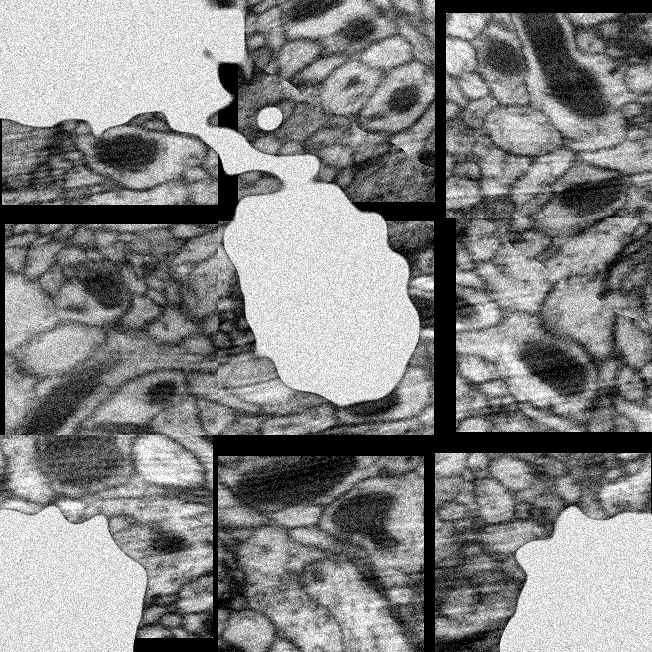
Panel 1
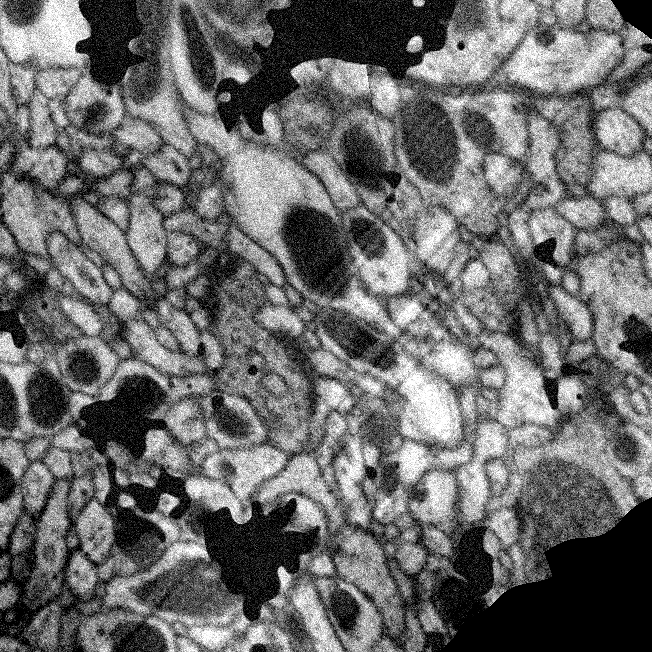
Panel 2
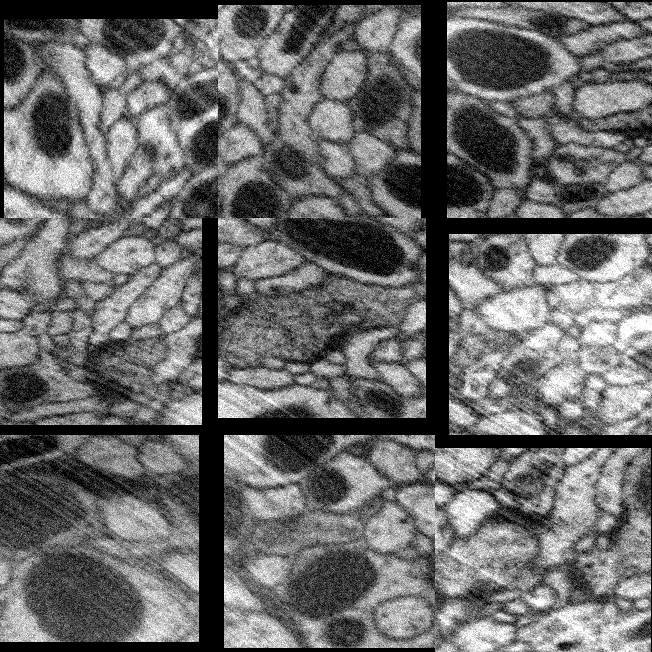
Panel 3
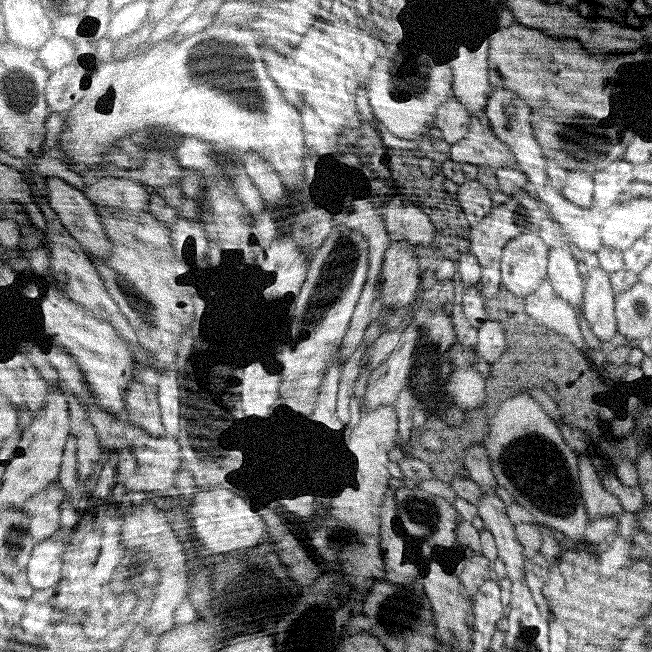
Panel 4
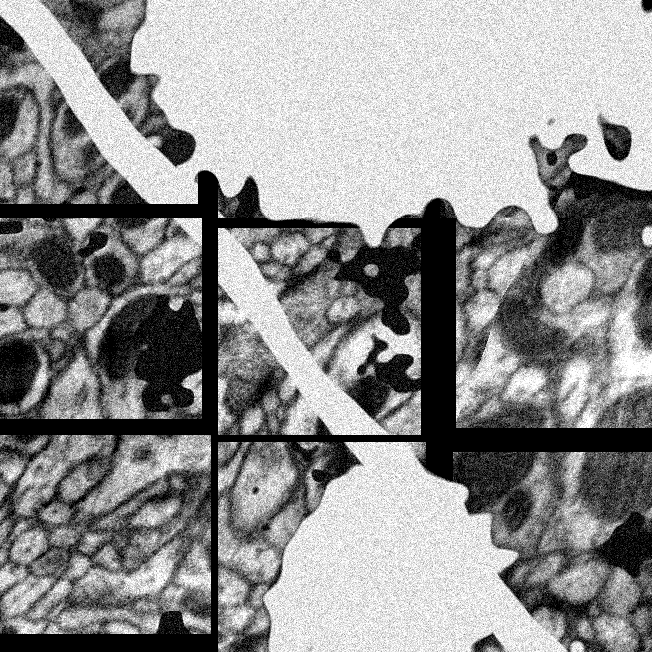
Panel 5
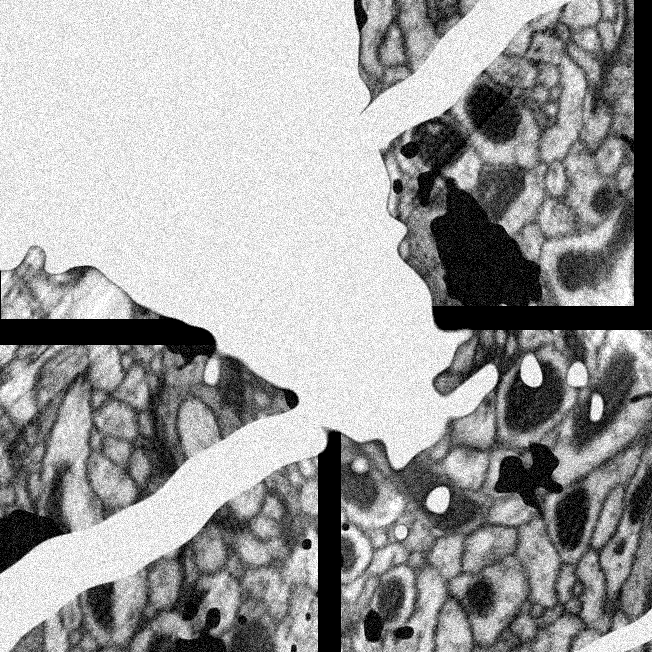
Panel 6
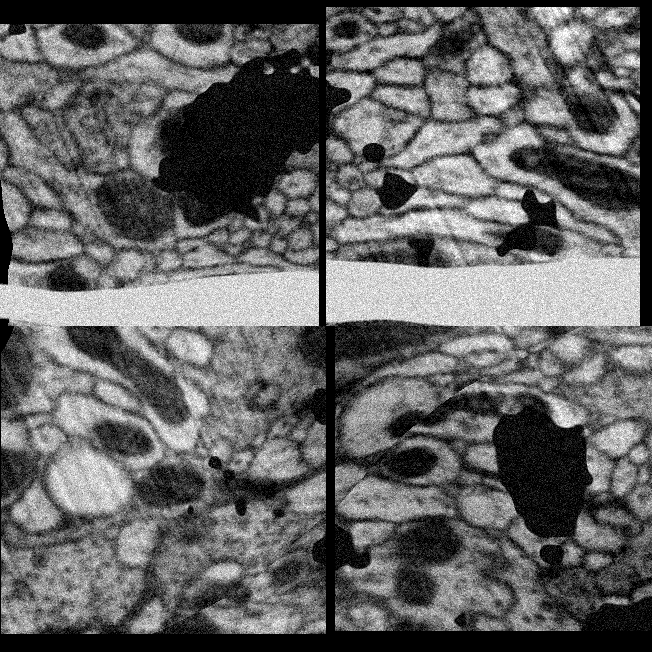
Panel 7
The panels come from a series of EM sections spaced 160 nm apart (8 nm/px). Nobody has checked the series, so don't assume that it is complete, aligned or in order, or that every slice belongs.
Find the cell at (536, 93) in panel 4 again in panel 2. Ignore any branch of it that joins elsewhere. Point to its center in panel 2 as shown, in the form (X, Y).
(188, 582)

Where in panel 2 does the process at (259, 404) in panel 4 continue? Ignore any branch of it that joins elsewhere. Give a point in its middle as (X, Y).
(324, 166)

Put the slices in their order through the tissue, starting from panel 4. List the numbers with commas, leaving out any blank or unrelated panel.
4, 1, 2, 3, 5, 6, 7

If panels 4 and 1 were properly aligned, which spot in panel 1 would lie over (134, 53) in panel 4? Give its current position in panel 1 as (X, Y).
(630, 424)

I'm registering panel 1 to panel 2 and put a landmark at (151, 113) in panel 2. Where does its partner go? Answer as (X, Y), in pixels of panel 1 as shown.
(141, 334)

